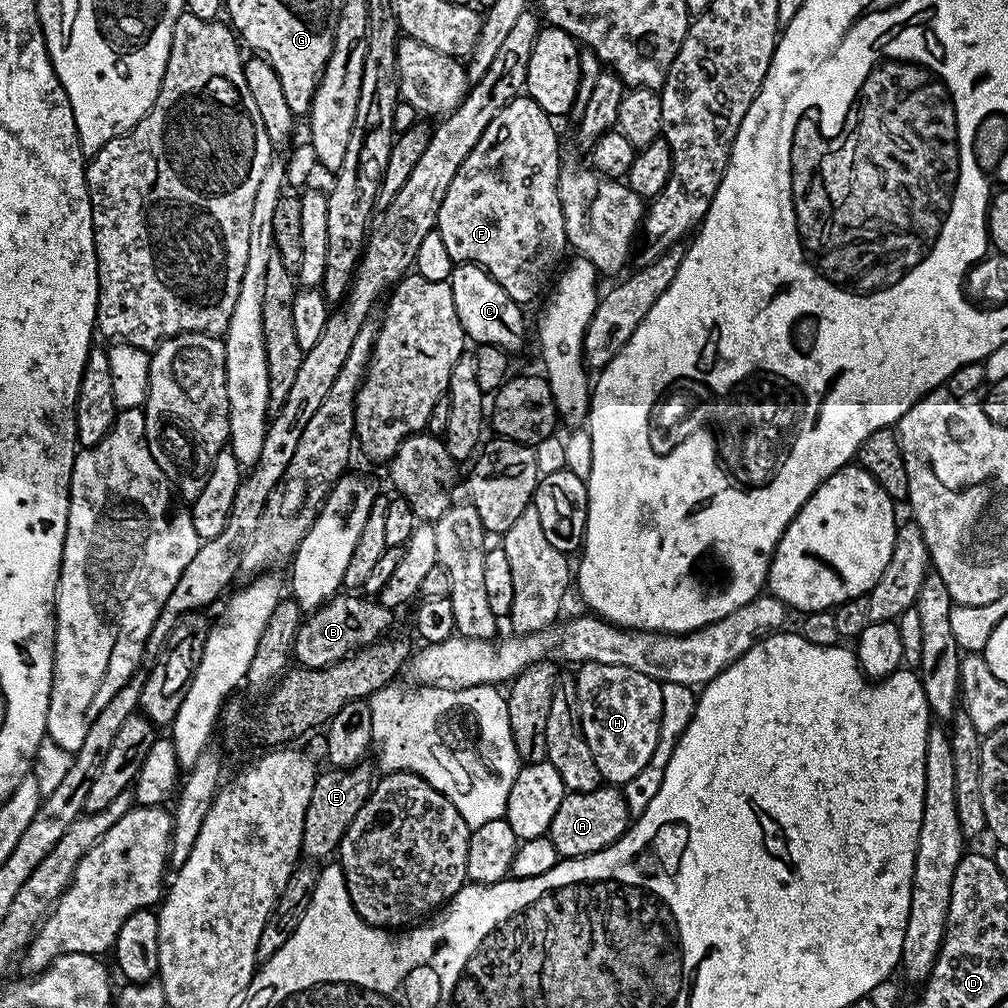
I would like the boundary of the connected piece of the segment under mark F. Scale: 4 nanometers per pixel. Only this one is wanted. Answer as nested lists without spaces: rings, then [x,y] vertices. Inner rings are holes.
[[[527,94],[514,97],[507,106],[498,110],[494,122],[490,122],[490,126],[486,126],[482,138],[478,138],[478,146],[474,146],[474,150],[470,150],[466,162],[462,162],[462,166],[458,166],[458,174],[454,174],[454,182],[450,182],[450,190],[446,190],[446,198],[442,198],[442,206],[438,210],[436,219],[436,228],[442,234],[442,242],[450,254],[453,265],[476,264],[479,268],[485,268],[494,278],[494,282],[498,282],[498,286],[502,286],[502,290],[506,290],[506,294],[510,294],[510,298],[514,298],[514,302],[521,306],[528,306],[531,300],[539,298],[540,291],[544,287],[546,287],[545,289],[549,287],[554,273],[561,267],[562,261],[565,259],[564,248],[569,247],[564,215],[560,205],[560,170],[562,167],[560,140],[556,137],[556,128],[552,124],[555,124],[553,117],[548,116],[546,110],[542,110],[542,106],[538,106],[538,102],[534,102],[532,97]]]

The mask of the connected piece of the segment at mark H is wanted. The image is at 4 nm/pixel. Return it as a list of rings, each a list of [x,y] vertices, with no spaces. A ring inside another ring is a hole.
[[[602,662],[579,665],[575,672],[582,730],[586,734],[586,742],[590,742],[590,754],[594,754],[594,762],[598,762],[601,781],[623,786],[641,773],[658,744],[659,724],[662,722],[661,684],[654,678],[646,678],[646,674],[638,674],[638,670],[630,670],[630,666],[606,666]]]

